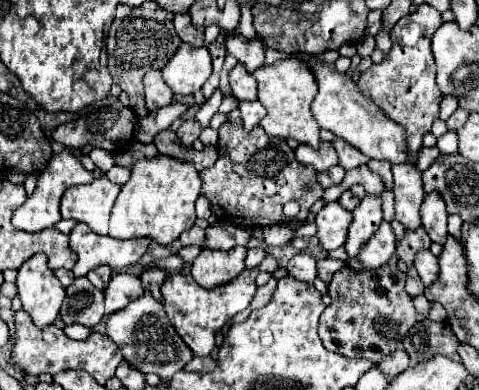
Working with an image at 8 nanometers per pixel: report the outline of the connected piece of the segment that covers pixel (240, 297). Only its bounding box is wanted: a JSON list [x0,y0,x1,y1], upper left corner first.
[161,254,277,358]

